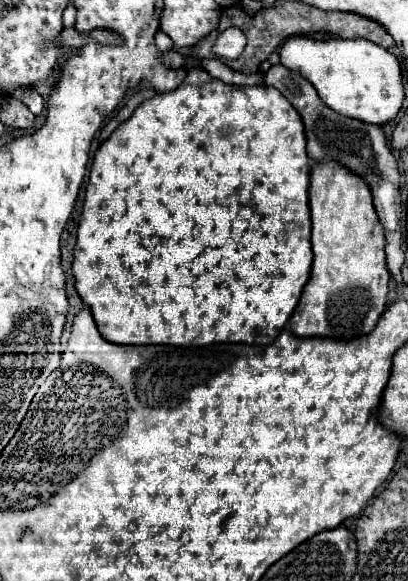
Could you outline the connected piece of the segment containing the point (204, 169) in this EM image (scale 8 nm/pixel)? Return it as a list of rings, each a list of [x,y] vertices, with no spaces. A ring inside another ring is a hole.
[[[189,71],[189,75],[185,77],[185,81],[169,91],[169,93],[157,93],[153,99],[143,101],[133,115],[123,121],[113,133],[111,137],[95,151],[93,157],[93,165],[91,165],[91,175],[89,175],[89,185],[85,191],[85,205],[83,205],[83,213],[79,219],[79,229],[77,229],[77,245],[73,249],[73,275],[75,275],[75,289],[79,293],[79,297],[83,299],[83,303],[91,309],[91,315],[97,323],[97,329],[101,333],[103,339],[117,343],[117,345],[211,345],[211,343],[273,343],[277,339],[277,335],[285,329],[293,309],[299,303],[299,295],[303,291],[303,285],[309,279],[311,273],[311,263],[313,263],[313,251],[311,251],[311,215],[309,215],[309,155],[305,151],[305,131],[303,131],[303,123],[299,119],[299,113],[295,111],[295,107],[291,107],[291,103],[287,103],[287,99],[283,99],[283,95],[279,95],[279,91],[275,87],[267,87],[267,85],[255,85],[255,87],[235,87],[235,85],[227,85],[219,79],[213,79],[207,71]],[[253,329],[261,329],[263,335],[253,339]]]

